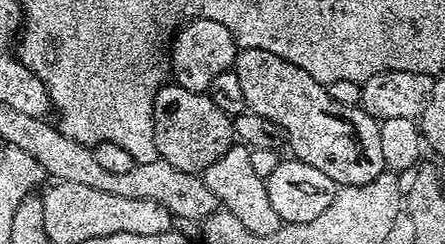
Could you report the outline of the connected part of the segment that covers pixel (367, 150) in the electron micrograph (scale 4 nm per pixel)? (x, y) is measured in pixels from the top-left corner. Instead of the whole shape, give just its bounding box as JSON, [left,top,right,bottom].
[232,48,386,186]

